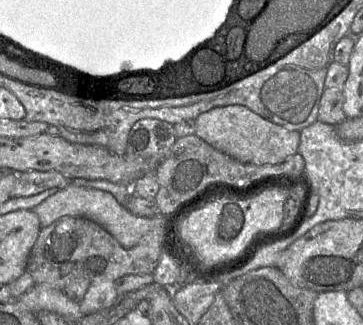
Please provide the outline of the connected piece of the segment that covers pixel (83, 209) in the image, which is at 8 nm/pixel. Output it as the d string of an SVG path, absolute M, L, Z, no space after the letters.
M70 183L60 189L42 203L32 209L40 221L41 227L46 227L65 216L77 216L90 219L104 227L124 248L132 248L151 230L154 219L136 216L124 205L120 204L109 192L77 186Z

